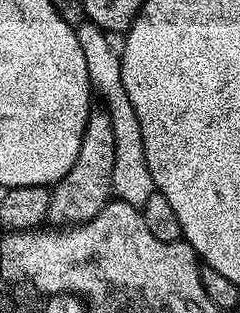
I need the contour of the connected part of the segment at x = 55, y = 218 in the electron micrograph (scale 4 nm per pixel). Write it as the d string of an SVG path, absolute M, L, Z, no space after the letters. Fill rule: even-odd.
M92 110L88 113L88 125L82 134L82 146L78 146L78 158L74 158L74 166L70 166L70 170L66 170L66 174L51 189L47 223L52 226L71 226L85 224L97 216L113 199L113 178L114 134L110 126L110 114L103 110Z

